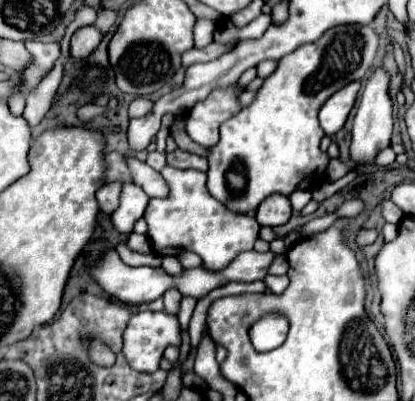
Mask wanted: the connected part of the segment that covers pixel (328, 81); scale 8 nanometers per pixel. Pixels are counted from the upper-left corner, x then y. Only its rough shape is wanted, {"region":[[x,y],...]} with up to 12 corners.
{"region":[[340,25],[282,57],[222,123],[208,191],[246,213],[320,187],[318,111],[370,69]]}

